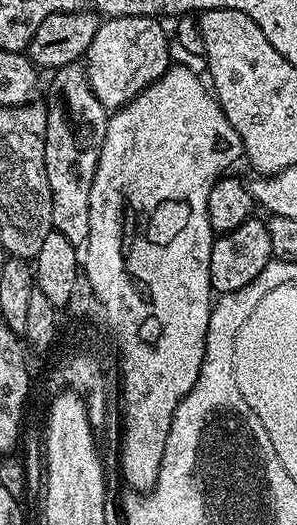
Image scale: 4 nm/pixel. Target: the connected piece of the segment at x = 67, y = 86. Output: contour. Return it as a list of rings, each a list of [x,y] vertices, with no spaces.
[[[79,62],[63,66],[50,75],[51,83],[47,86],[47,123],[45,124],[45,172],[49,180],[49,192],[53,200],[51,229],[61,232],[69,244],[76,248],[86,247],[89,236],[89,188],[93,188],[93,176],[97,170],[99,149],[105,140],[109,111],[106,106],[93,96],[87,79],[87,71]]]

